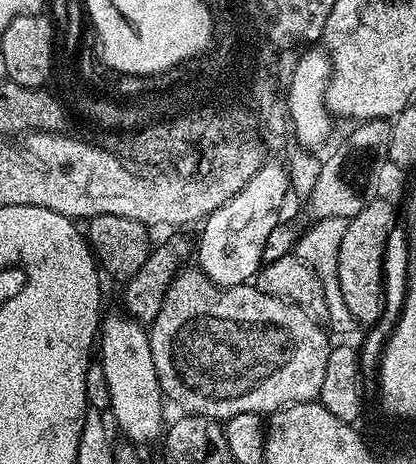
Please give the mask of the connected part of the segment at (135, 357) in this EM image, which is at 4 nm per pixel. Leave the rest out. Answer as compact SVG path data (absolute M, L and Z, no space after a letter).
M124 312L106 313L99 327L99 361L103 376L107 376L109 410L118 428L129 437L126 439L133 444L153 442L156 438L158 441L162 437L167 417L161 407L163 395L154 361L151 360L148 329Z

